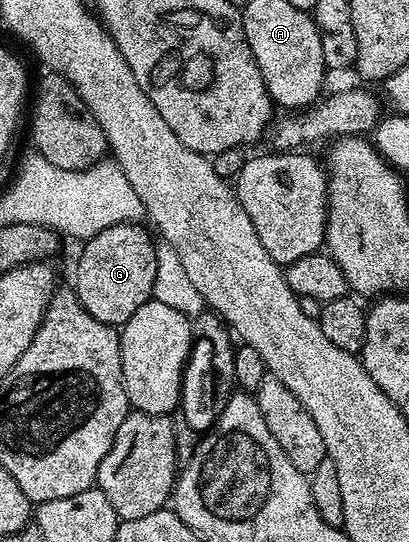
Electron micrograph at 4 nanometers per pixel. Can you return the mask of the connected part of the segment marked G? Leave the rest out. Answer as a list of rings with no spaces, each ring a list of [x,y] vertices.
[[[123,221],[114,227],[106,227],[97,237],[90,237],[83,242],[80,258],[76,261],[76,285],[74,292],[76,298],[82,303],[94,319],[113,327],[122,327],[142,307],[147,301],[153,300],[152,288],[156,278],[156,250],[157,242],[152,242],[153,234],[147,228],[143,229],[143,224]]]

